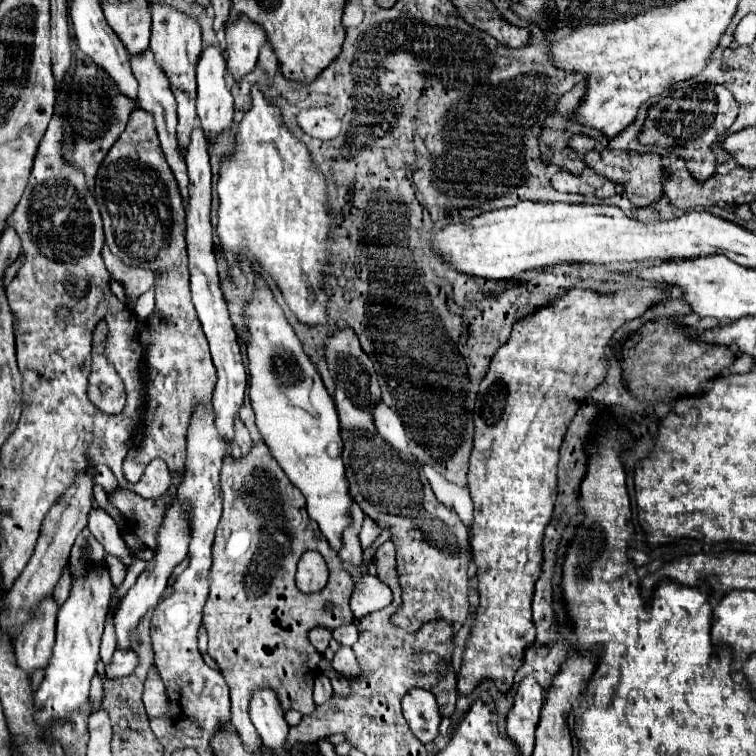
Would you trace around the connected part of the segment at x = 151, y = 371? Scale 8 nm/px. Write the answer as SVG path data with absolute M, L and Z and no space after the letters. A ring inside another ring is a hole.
M141 108L131 112L125 132L109 150L97 172L95 198L103 216L105 240L111 252L119 256L127 266L161 272L161 278L155 282L155 310L147 318L147 324L153 330L151 348L147 350L147 406L139 436L135 436L135 444L123 460L123 474L129 482L139 482L151 458L165 460L173 474L171 488L167 492L169 500L167 496L163 496L161 500L143 500L141 496L125 490L115 490L113 494L109 494L109 502L123 512L123 518L131 532L135 532L135 536L141 538L147 548L155 550L163 516L169 502L175 498L179 482L183 480L189 422L199 404L211 402L215 390L215 366L209 356L207 338L203 336L197 312L191 302L183 200L177 188L177 180L169 164L165 162L155 132L155 120L151 120L149 112L143 112ZM171 370L179 372L179 380L177 388L173 392L167 392L163 384Z

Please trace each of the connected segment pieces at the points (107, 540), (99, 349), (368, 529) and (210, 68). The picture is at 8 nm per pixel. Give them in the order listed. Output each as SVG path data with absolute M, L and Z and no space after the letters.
M93 508L89 512L87 528L103 544L103 548L105 548L107 554L117 556L119 560L125 562L125 566L131 564L131 556L129 556L127 546L125 546L125 542L121 538L121 532L117 528L117 522L103 508Z
M99 322L93 334L93 372L89 376L89 398L101 412L119 414L125 408L125 386L103 354L105 334L107 324Z
M365 516L365 520L363 520L363 526L361 526L361 532L359 532L359 542L361 542L361 548L365 550L365 548L369 548L375 540L377 540L377 536L381 534L381 528L377 526L377 522L375 520L371 520L369 516Z
M205 46L197 60L197 116L209 140L217 138L233 122L233 96L225 82L227 62L217 46Z

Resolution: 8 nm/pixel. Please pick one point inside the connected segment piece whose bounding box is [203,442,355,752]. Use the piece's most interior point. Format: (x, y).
(258, 621)

